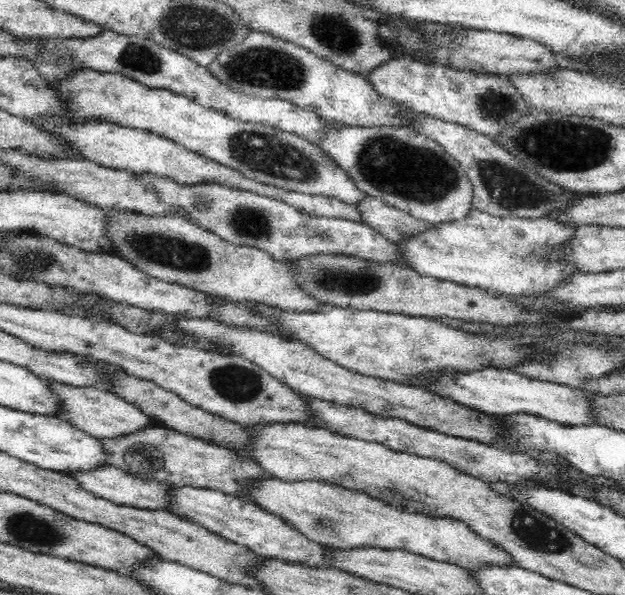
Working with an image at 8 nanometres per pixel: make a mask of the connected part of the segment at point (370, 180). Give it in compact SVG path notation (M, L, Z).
M334 123L317 141L312 141L334 164L338 164L346 176L350 176L358 191L376 196L394 208L428 223L463 219L472 206L472 185L460 163L437 142L430 140L410 127L365 126L355 127Z

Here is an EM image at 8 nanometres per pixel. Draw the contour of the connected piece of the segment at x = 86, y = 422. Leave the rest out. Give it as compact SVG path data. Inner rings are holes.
M42 380L45 380L52 395L56 396L56 401L58 401L58 410L56 410L54 417L69 422L96 440L100 438L117 439L150 424L150 418L140 412L138 408L128 404L128 402L124 403L124 400L112 395L106 389L93 388L92 386L73 386L56 380Z

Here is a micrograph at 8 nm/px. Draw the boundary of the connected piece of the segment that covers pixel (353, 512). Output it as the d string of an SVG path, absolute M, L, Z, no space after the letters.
M246 477L237 482L237 496L295 528L308 540L326 547L372 547L404 550L432 560L471 569L482 563L516 565L501 548L476 536L464 523L432 519L424 515L394 511L361 492L317 480L288 482L270 477Z

